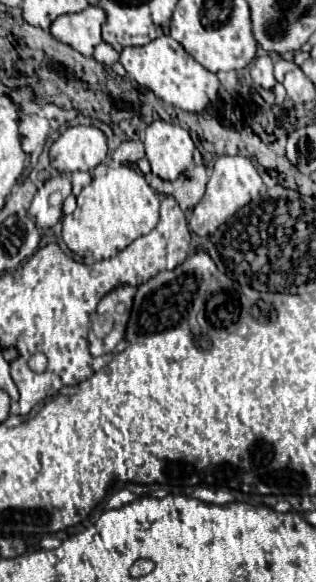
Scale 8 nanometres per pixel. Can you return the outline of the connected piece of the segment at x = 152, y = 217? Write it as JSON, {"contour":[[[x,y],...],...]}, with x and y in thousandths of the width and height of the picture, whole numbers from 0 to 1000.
{"contour":[[[310,284],[291,304],[291,314],[247,335],[241,363],[196,376],[196,411],[228,435],[323,448],[373,438],[424,411],[475,400],[500,387],[506,342],[500,332],[462,314],[456,301],[399,284]]]}

